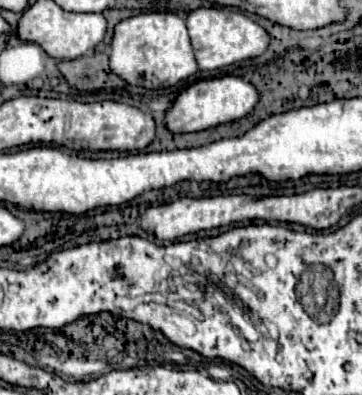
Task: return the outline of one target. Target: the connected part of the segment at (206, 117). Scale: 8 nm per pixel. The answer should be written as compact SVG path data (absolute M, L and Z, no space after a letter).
M240 76L200 80L178 94L172 108L166 114L166 126L170 132L200 132L212 126L220 126L244 118L254 110L258 100L260 100L260 92L256 90L256 86Z

